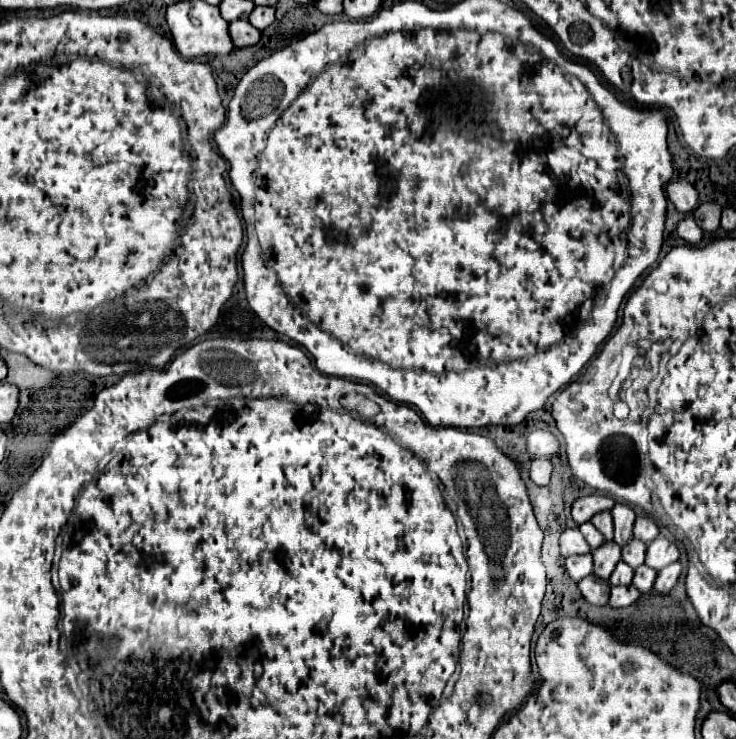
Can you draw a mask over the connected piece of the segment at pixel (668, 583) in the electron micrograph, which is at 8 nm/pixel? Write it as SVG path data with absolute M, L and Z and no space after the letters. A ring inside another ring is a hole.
M675 561L675 563L667 565L665 569L661 569L659 575L657 575L657 581L655 581L655 585L653 585L653 589L659 591L659 593L667 593L667 591L671 591L671 589L675 587L679 575L681 575L681 569L683 569L683 567L681 567L679 561Z

